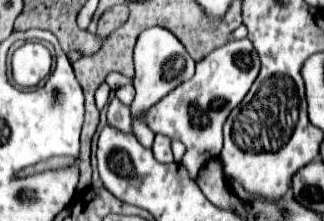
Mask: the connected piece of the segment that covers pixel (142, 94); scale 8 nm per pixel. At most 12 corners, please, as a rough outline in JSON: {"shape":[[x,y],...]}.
{"shape":[[164,27],[134,49],[132,133],[154,141],[144,117],[194,75],[194,59]]}

